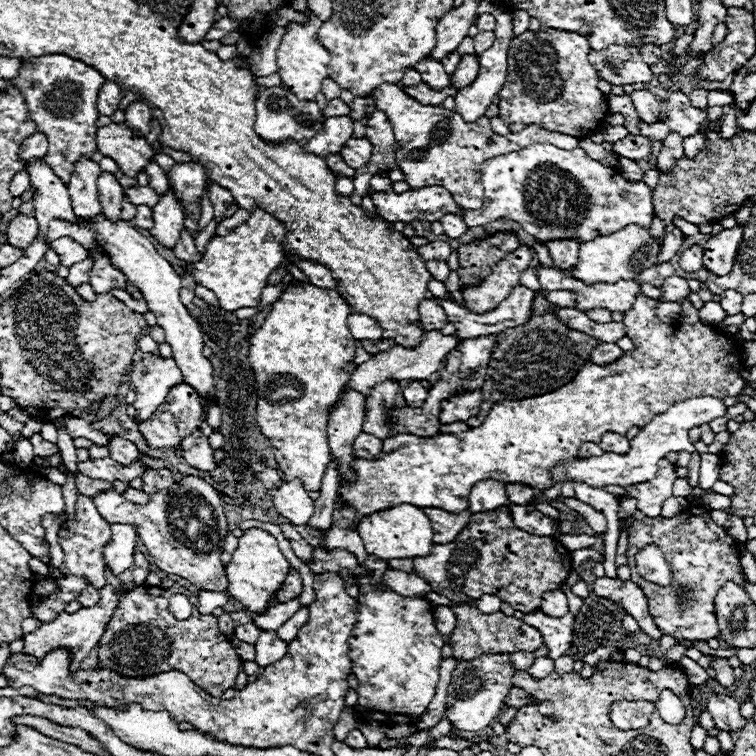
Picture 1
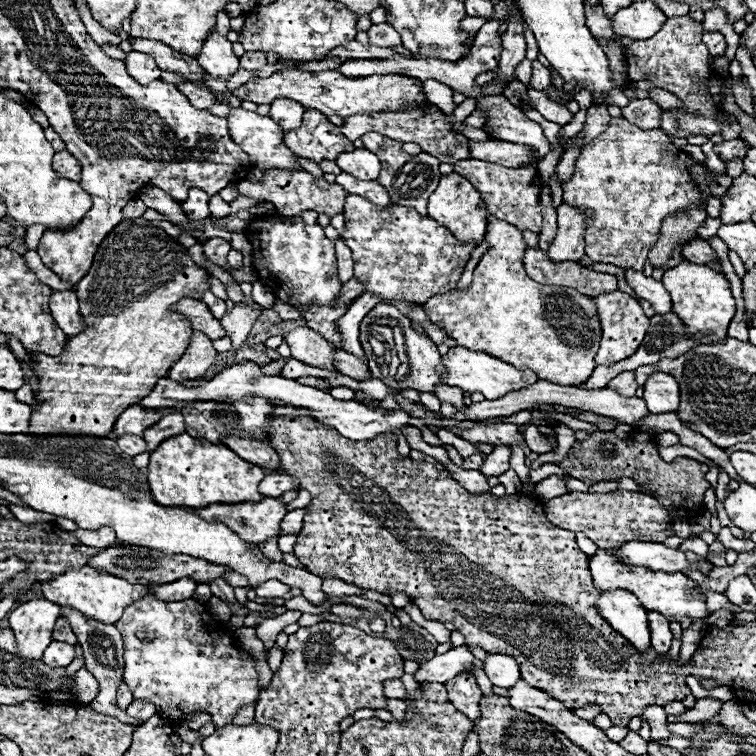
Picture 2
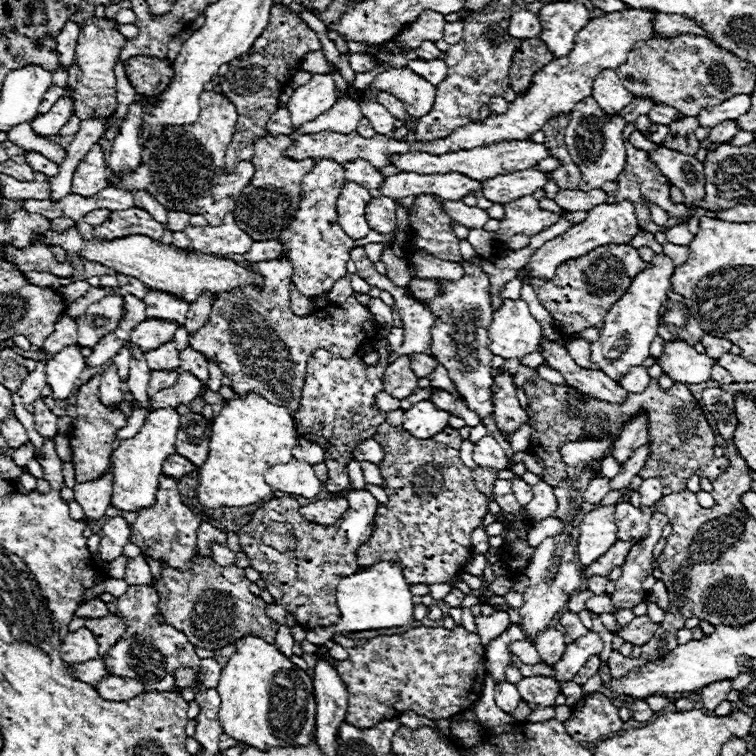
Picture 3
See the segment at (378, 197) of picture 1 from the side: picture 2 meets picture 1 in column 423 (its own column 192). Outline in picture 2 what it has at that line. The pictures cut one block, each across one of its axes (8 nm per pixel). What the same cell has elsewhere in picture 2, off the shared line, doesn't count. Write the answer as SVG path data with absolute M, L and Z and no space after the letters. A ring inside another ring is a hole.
M190 190L188 198L180 204L182 204L182 210L188 214L188 218L198 222L198 220L206 220L210 216L208 200L210 200L210 196L204 194L204 190Z

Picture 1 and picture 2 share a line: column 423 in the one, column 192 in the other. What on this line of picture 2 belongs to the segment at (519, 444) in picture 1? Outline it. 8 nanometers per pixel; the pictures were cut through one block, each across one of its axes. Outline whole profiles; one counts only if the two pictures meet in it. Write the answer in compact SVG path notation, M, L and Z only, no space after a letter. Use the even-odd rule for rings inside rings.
M186 432L180 436L172 436L164 440L154 452L150 452L148 466L148 484L154 500L162 506L188 506L188 508L206 508L208 504L238 504L238 502L256 502L264 496L258 492L258 484L264 480L264 470L256 464L250 464L236 456L228 446L212 446L212 442L200 442L198 438L188 436Z

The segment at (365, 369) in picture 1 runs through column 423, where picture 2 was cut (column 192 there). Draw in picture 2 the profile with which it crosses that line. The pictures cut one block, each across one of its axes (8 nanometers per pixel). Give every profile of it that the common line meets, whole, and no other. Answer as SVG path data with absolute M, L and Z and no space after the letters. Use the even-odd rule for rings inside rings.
M196 332L192 336L192 342L190 342L186 354L180 358L180 362L176 362L176 366L172 366L168 378L174 382L200 378L206 374L206 370L210 370L214 366L216 354L218 352L214 350L212 340L206 334Z

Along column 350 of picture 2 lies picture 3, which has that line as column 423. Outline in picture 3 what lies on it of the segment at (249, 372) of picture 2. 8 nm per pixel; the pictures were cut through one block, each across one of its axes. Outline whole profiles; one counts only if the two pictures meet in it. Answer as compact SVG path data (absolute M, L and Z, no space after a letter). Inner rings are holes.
M428 400L414 404L402 418L402 428L414 438L432 438L444 430L444 424L450 424L450 414L436 410Z

